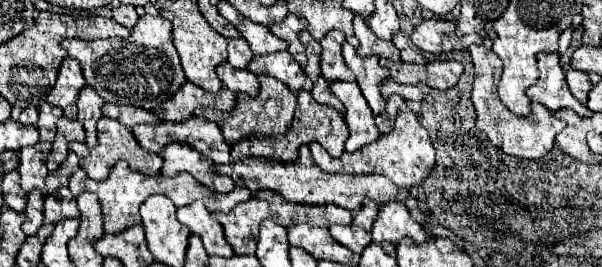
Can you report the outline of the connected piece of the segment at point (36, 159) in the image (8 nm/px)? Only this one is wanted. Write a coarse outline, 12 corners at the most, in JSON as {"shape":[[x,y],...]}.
{"shape":[[50,144],[20,150],[18,172],[24,192],[46,192]]}

